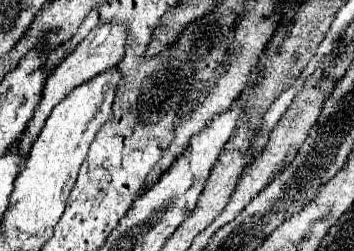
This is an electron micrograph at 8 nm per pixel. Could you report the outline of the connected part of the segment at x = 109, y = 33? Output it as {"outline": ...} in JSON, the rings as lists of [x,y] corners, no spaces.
{"outline":[[[104,23],[104,25],[98,25],[94,27],[86,39],[82,43],[78,43],[78,47],[54,69],[54,73],[46,79],[46,85],[44,85],[44,93],[42,93],[42,101],[38,105],[38,109],[34,111],[34,117],[30,119],[28,127],[26,127],[26,133],[22,135],[22,141],[20,141],[20,147],[22,149],[30,149],[32,143],[36,141],[36,137],[40,135],[40,129],[44,127],[44,121],[48,119],[50,111],[54,109],[54,105],[58,101],[62,101],[74,87],[86,83],[88,79],[92,79],[94,75],[102,73],[104,69],[112,67],[112,65],[118,65],[120,59],[124,57],[124,51],[126,51],[126,25],[124,23]]]}

